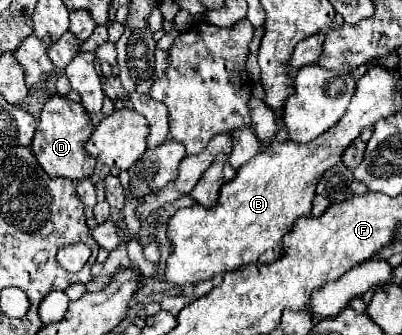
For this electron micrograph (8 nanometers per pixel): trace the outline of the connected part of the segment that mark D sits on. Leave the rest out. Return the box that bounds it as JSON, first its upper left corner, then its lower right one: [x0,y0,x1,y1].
[31,95,95,181]

